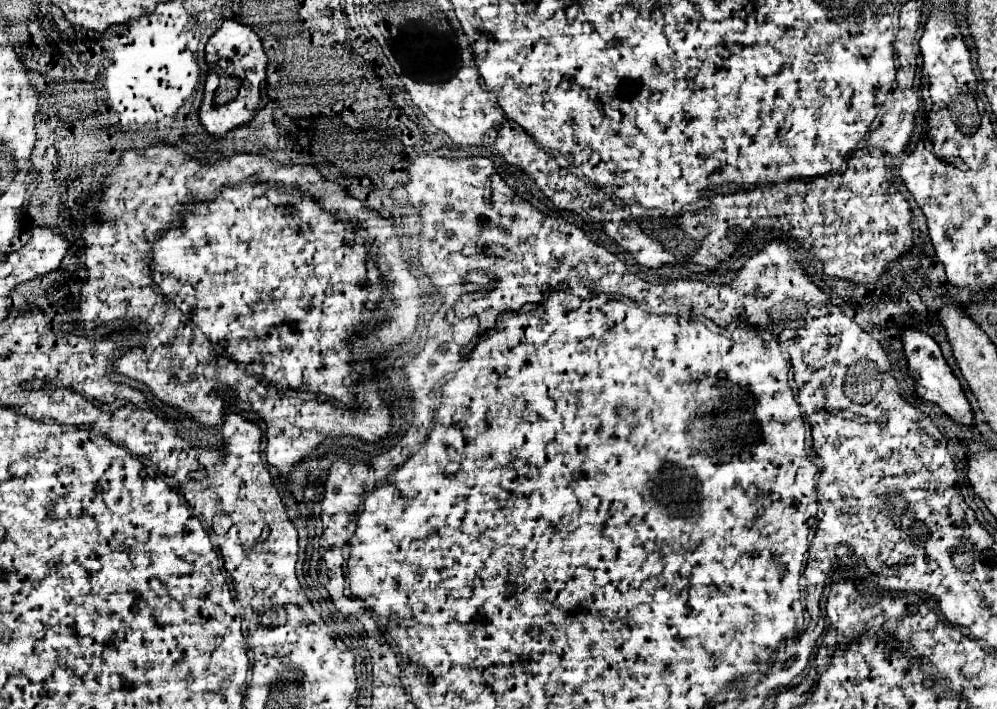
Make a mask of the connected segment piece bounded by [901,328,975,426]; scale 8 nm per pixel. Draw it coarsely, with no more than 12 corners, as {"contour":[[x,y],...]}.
{"contour":[[903,328],[917,394],[973,426],[961,382],[929,334]]}

